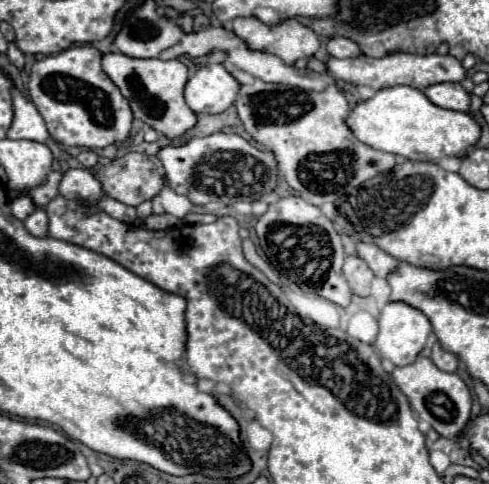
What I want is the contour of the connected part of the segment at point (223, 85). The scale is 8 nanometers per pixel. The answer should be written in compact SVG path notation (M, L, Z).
M212 63L200 67L186 83L186 103L200 115L226 111L240 91L240 83L226 71L224 65Z

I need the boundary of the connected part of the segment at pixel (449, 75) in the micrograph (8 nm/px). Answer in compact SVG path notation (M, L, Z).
M394 53L382 59L372 59L372 57L354 57L354 59L330 59L328 69L334 79L348 81L354 85L368 85L372 89L384 89L394 87L394 85L410 85L416 89L426 89L428 85L434 83L444 83L444 81L462 81L466 79L468 71L462 67L462 61L452 57L452 55L408 55L408 53Z

